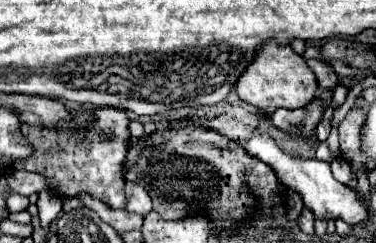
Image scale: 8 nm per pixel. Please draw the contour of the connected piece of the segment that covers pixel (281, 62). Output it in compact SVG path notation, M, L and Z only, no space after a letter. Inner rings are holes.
M266 43L266 47L262 47L258 51L256 59L250 63L250 67L238 79L236 93L244 103L254 105L258 111L262 111L262 115L270 117L280 107L284 107L284 109L306 107L314 99L318 99L320 91L318 91L316 75L310 71L306 61L292 51L292 47Z

